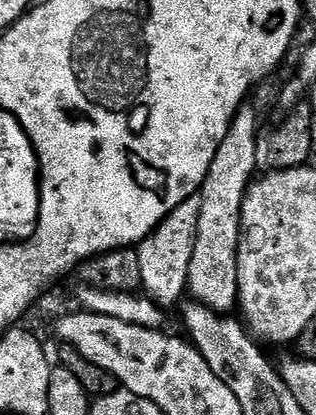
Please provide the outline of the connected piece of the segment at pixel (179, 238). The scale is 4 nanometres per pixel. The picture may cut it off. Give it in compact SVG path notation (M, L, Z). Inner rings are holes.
M198 196L185 200L158 228L143 242L139 243L139 263L141 264L142 289L146 297L158 306L170 308L182 294L188 293L187 277L189 264L193 260L193 248L197 240L197 222L201 216L201 200Z

